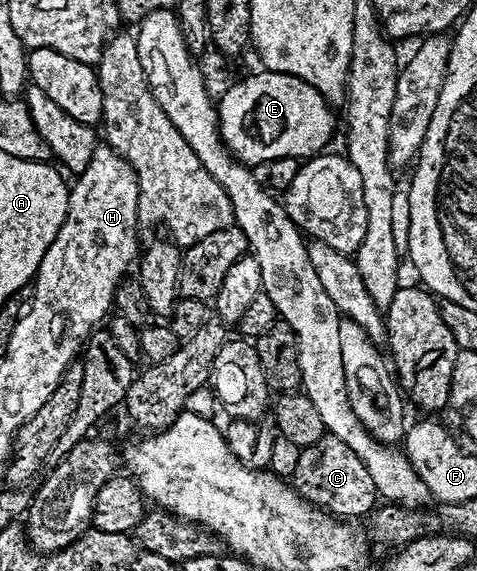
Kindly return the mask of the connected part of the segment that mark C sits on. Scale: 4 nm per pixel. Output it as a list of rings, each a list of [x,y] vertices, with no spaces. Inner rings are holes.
[[[325,433],[318,444],[303,447],[298,456],[298,468],[294,468],[290,479],[301,496],[312,505],[327,510],[345,520],[360,520],[360,517],[371,515],[378,502],[376,485],[366,472],[366,464],[338,436]]]

